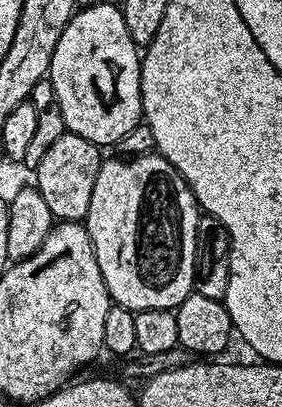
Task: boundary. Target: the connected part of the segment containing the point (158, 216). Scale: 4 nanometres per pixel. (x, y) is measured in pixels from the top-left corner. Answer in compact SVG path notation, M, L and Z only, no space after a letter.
M162 154L104 161L85 225L112 303L132 312L178 308L195 285L196 221L195 193Z

